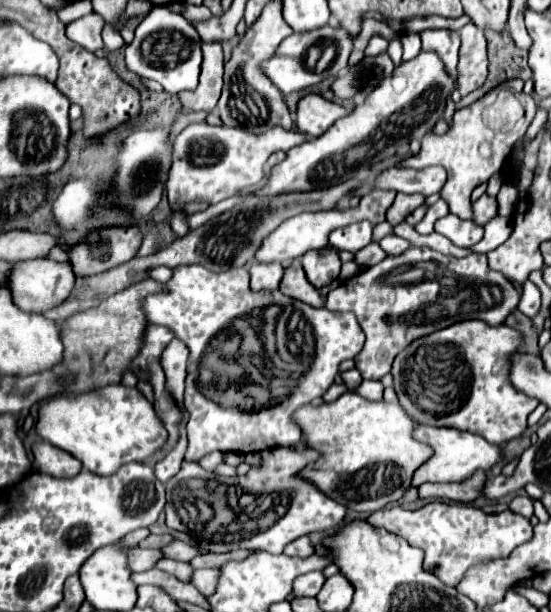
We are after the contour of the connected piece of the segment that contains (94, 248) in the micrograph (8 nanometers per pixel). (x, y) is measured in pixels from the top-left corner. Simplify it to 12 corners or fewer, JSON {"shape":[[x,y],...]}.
{"shape":[[110,228],[70,248],[76,276],[116,268],[138,252],[138,228]]}

